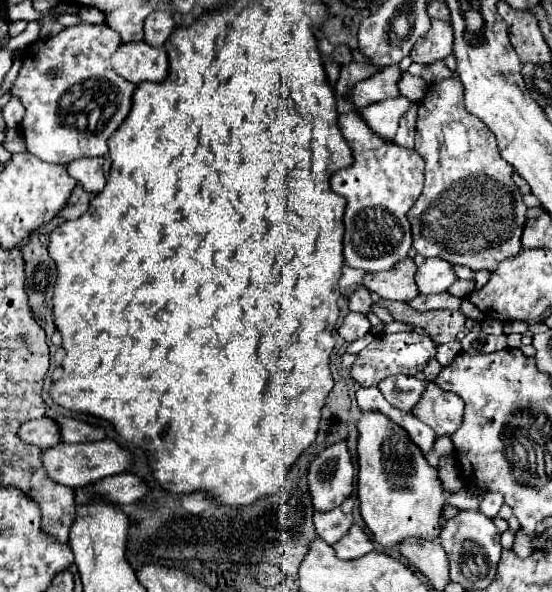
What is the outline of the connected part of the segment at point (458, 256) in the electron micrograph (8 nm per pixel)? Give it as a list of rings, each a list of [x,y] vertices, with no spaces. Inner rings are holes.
[[[446,78],[438,84],[434,84],[434,88],[430,88],[424,96],[424,100],[420,102],[420,110],[418,110],[418,120],[416,120],[416,146],[414,150],[424,158],[426,162],[426,168],[424,168],[424,190],[422,194],[418,196],[416,204],[408,210],[408,222],[412,226],[412,246],[418,250],[418,254],[422,254],[424,258],[442,258],[450,264],[460,264],[460,266],[468,266],[470,270],[478,272],[478,270],[488,270],[488,272],[494,272],[498,268],[498,264],[510,256],[516,256],[522,250],[520,246],[520,236],[522,236],[522,228],[526,224],[526,204],[522,202],[522,194],[518,188],[514,188],[514,182],[512,182],[512,172],[514,168],[510,168],[510,164],[506,164],[506,160],[502,160],[500,152],[498,152],[498,146],[496,146],[496,140],[494,140],[494,134],[476,118],[476,116],[470,116],[464,108],[464,92],[462,92],[462,84],[460,80],[456,78]]]

